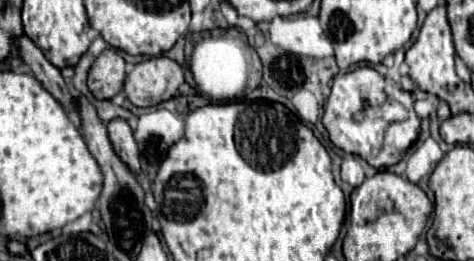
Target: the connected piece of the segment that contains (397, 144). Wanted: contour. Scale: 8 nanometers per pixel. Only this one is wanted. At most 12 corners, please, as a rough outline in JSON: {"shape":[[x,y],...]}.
{"shape":[[374,68],[334,78],[322,124],[376,170],[420,134],[414,98]]}

